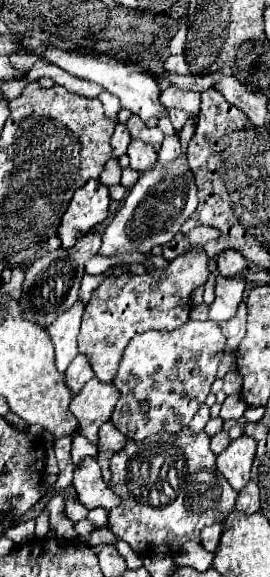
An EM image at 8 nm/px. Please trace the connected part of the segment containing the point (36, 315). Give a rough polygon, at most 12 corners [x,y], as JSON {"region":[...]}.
{"region":[[101,235],[43,253],[25,269],[19,305],[49,327],[79,297]]}

